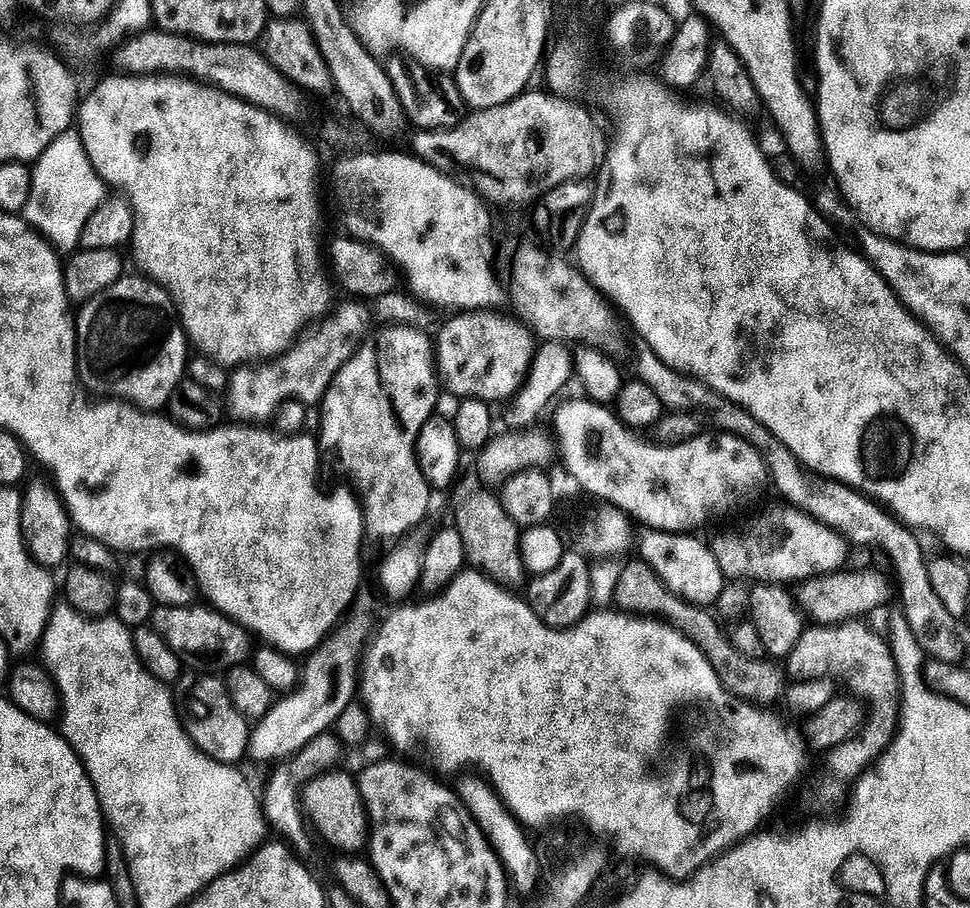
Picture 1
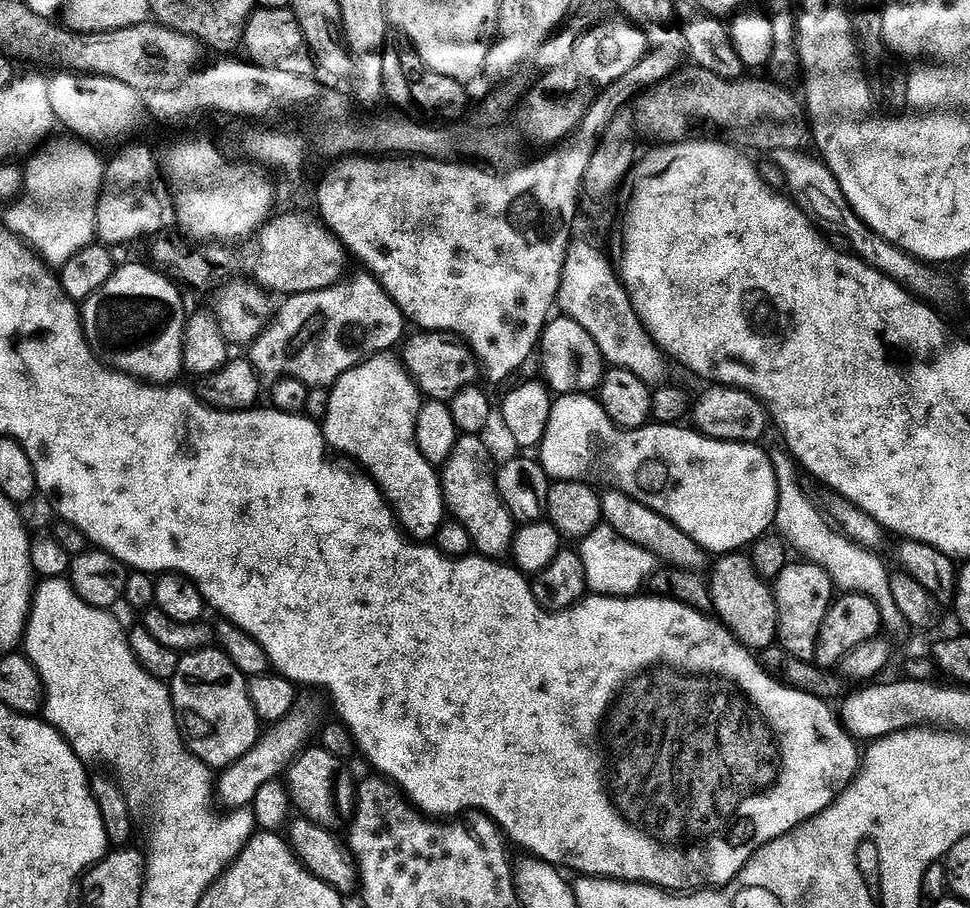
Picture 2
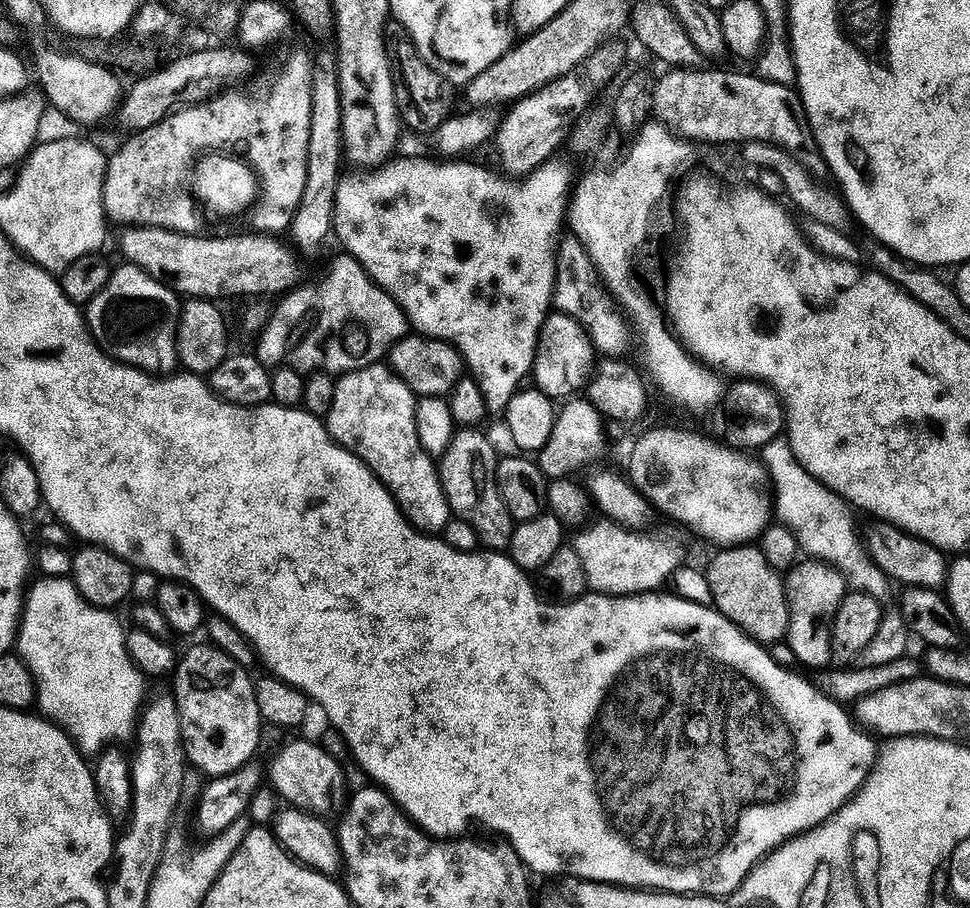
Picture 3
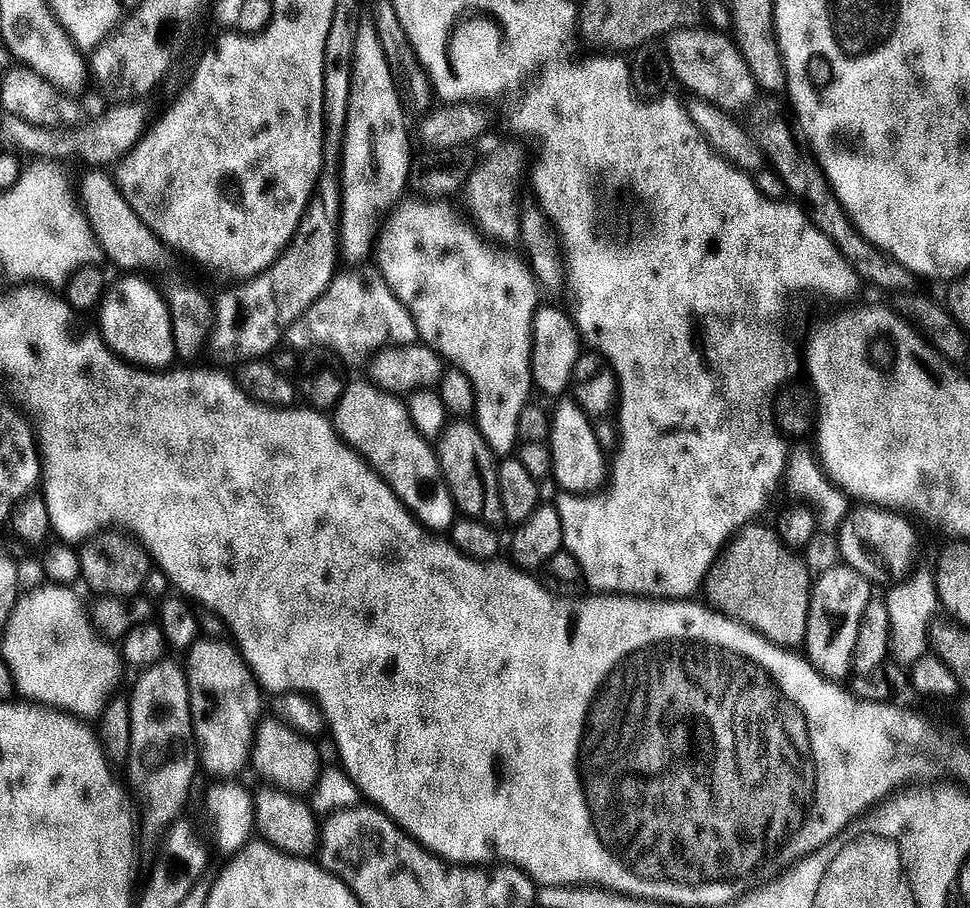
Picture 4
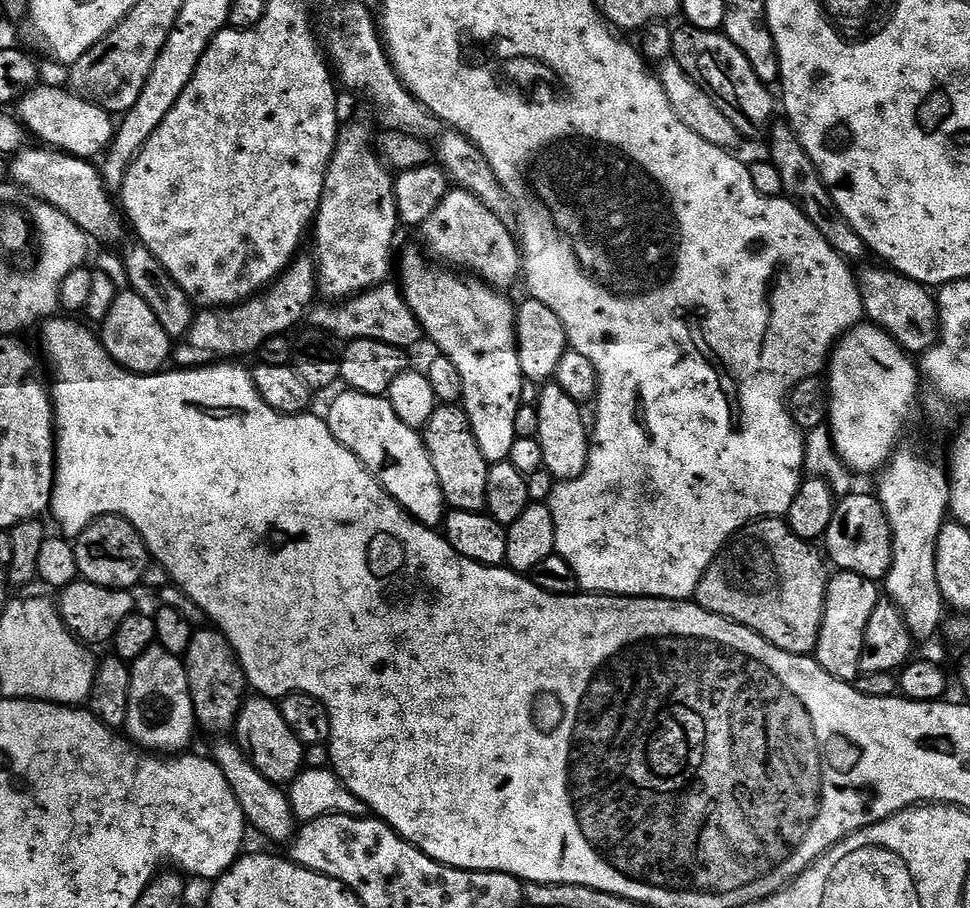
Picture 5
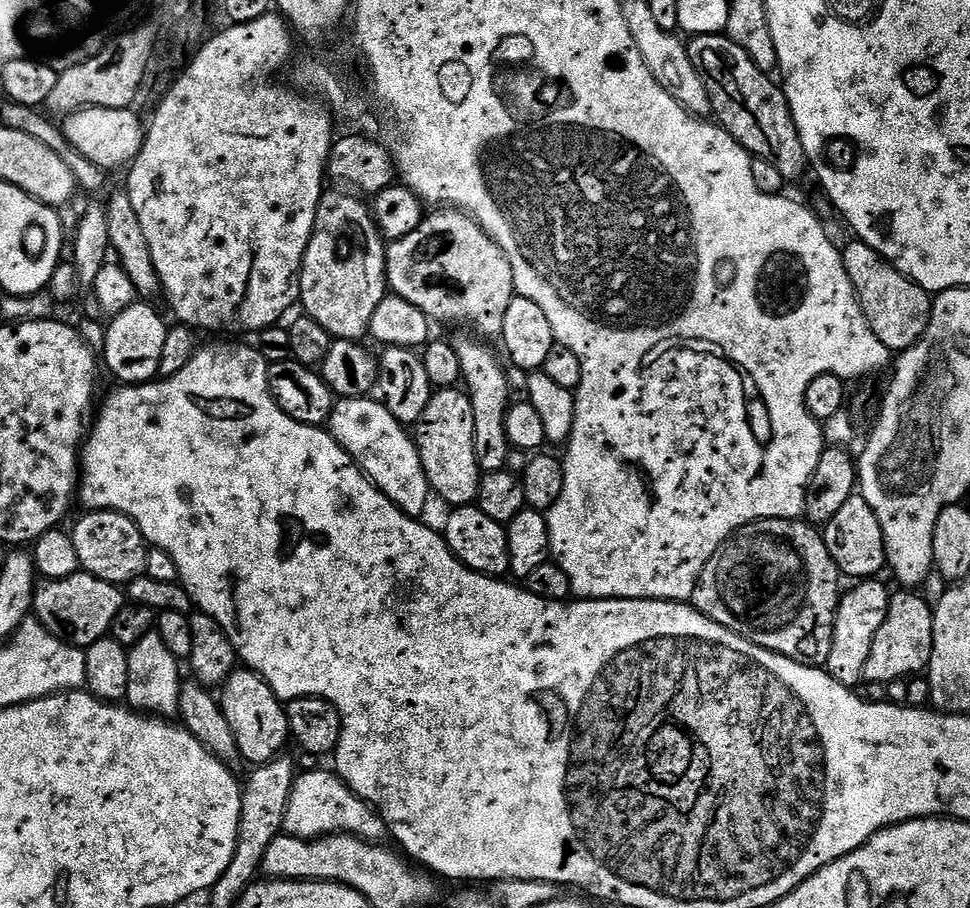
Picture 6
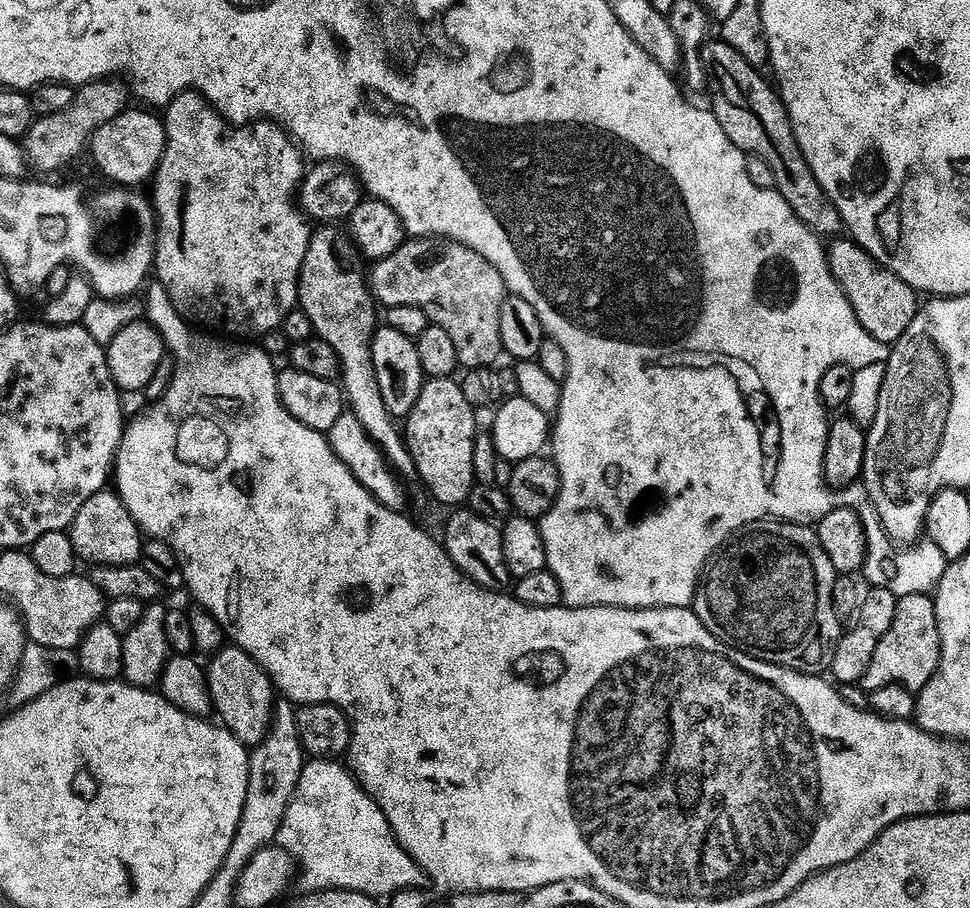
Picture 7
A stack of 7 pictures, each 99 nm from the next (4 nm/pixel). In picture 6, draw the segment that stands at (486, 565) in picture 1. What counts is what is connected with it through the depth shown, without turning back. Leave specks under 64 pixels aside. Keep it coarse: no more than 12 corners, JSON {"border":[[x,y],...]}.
{"border":[[433,391],[414,439],[429,489],[468,506],[480,489],[474,406]]}

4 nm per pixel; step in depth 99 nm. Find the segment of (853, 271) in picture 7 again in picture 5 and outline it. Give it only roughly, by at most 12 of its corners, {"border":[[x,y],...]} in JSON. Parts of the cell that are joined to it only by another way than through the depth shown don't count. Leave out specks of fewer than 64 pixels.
{"border":[[887,266],[858,272],[864,315],[909,354],[940,339],[938,300]]}

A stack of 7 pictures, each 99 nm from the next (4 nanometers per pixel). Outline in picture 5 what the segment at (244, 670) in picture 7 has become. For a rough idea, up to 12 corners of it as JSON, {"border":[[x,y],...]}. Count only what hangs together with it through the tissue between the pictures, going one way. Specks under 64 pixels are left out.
{"border":[[245,699],[234,732],[270,783],[291,785],[306,745],[275,699]]}

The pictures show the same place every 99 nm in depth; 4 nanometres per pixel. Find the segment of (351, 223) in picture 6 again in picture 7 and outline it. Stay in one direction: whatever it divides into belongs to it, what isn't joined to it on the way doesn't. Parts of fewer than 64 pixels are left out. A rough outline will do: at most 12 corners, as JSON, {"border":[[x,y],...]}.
{"border":[[313,231],[298,308],[339,356],[347,407],[393,469],[411,473],[382,402],[378,305],[356,245]]}

